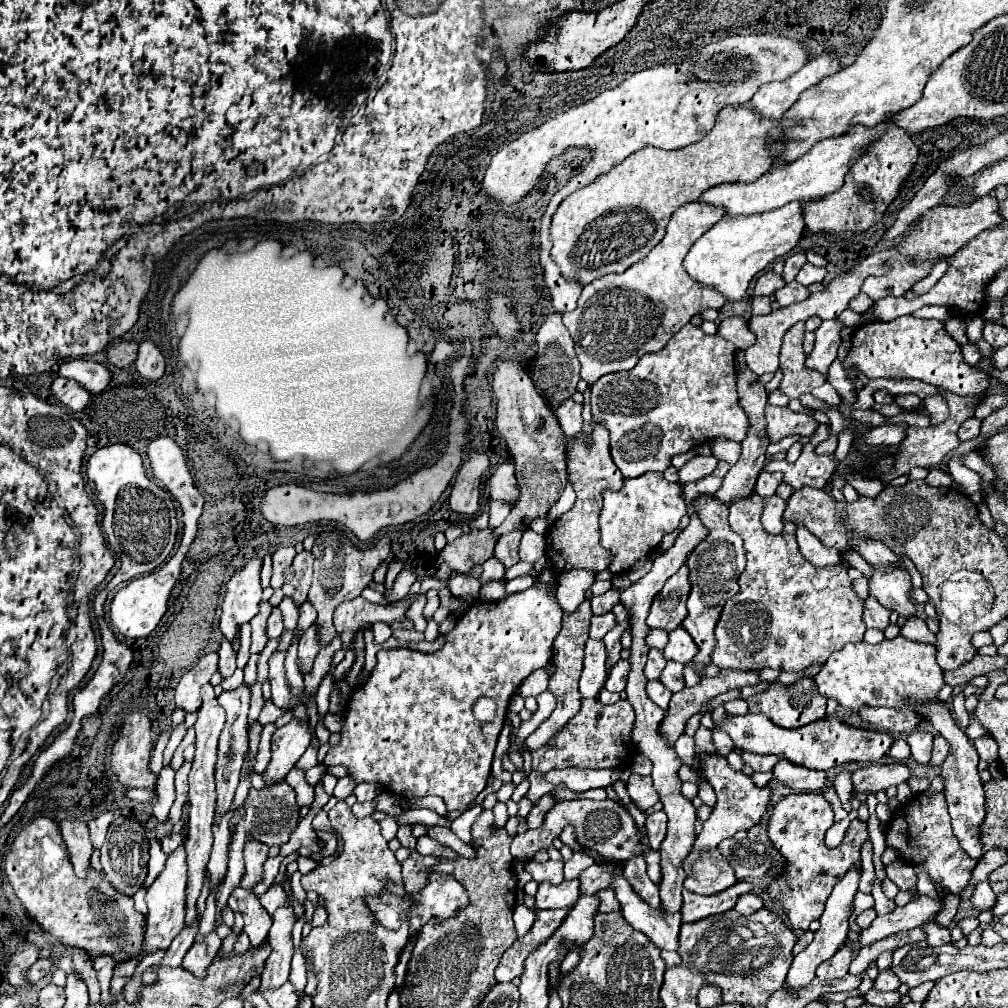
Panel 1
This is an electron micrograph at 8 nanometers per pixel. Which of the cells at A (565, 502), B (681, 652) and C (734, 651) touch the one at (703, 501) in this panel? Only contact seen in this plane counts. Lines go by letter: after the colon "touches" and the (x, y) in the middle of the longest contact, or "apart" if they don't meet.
A: apart
B: touches (692, 639)
C: touches (737, 580)

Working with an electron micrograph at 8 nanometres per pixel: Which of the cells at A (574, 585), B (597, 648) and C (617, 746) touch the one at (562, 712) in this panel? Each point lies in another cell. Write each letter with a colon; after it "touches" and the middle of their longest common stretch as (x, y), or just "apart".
A: touches (575, 607)
B: touches (581, 669)
C: touches (561, 729)

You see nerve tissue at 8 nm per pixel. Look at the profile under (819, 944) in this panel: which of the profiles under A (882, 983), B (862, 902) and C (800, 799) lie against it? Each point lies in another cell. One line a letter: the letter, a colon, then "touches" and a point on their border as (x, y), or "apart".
A: apart
B: touches (852, 907)
C: touches (834, 888)

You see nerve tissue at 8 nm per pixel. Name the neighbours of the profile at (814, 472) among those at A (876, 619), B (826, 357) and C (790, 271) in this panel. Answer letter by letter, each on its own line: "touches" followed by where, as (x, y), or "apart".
A: apart
B: apart
C: apart

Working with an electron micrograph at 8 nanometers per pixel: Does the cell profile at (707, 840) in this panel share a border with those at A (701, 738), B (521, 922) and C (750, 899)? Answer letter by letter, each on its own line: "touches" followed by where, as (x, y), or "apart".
A: touches (707, 752)
B: apart
C: apart

